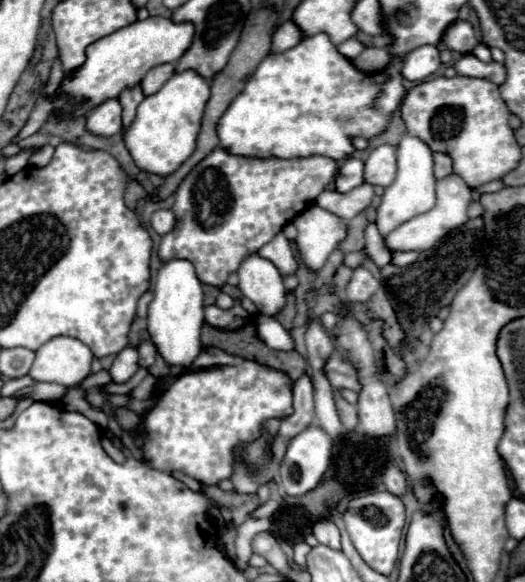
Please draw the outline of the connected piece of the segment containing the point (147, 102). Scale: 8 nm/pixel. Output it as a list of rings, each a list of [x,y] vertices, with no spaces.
[[[182,71],[174,73],[156,95],[144,97],[138,105],[134,123],[124,131],[126,149],[142,171],[168,177],[192,155],[208,95],[210,83],[206,79],[202,79],[196,71]]]

